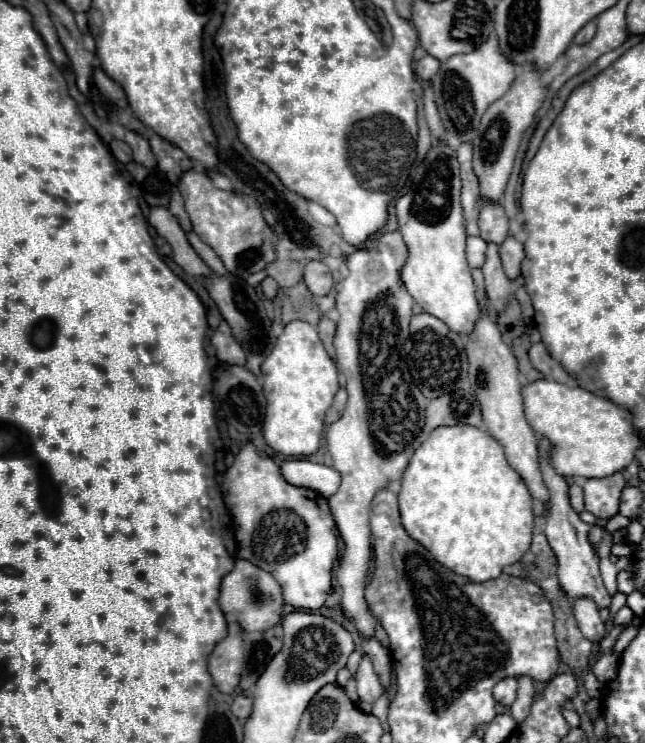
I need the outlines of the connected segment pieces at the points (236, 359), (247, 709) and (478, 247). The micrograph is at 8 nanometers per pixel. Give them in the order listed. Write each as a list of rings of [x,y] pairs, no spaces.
[[[225,320],[219,324],[215,334],[211,336],[211,344],[215,346],[217,358],[221,362],[239,364],[239,366],[245,364],[245,352],[239,346],[239,342],[235,340],[235,336],[233,336],[233,332],[231,332],[231,328],[229,328],[229,324]]]
[[[237,694],[235,700],[233,700],[233,704],[231,704],[231,712],[233,712],[237,718],[245,720],[245,718],[249,718],[249,714],[251,714],[251,706],[253,706],[253,698],[251,698],[251,696],[247,696],[247,694]]]
[[[467,236],[467,264],[469,268],[483,268],[485,264],[485,250],[487,250],[487,242],[483,238],[475,238],[475,236]]]

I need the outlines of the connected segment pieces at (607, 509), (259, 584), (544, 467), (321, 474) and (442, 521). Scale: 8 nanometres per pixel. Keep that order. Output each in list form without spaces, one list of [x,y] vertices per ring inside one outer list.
[[[621,472],[607,478],[589,478],[583,486],[585,490],[585,510],[589,510],[597,518],[611,518],[619,512],[621,490],[627,480]]]
[[[237,558],[235,568],[223,578],[219,606],[225,614],[233,614],[245,632],[265,632],[281,622],[285,602],[281,596],[281,586],[269,572],[261,570],[249,560]]]
[[[539,438],[539,464],[541,464],[541,474],[545,478],[545,484],[549,488],[549,510],[545,514],[545,536],[549,540],[549,546],[557,558],[557,578],[559,578],[559,586],[561,590],[565,592],[565,596],[569,600],[575,600],[575,598],[591,598],[597,608],[609,608],[611,606],[611,596],[607,594],[605,586],[603,586],[603,580],[601,580],[601,574],[599,574],[599,558],[597,558],[597,552],[589,546],[589,540],[587,540],[587,534],[589,534],[589,524],[581,522],[579,514],[571,508],[569,504],[569,484],[567,480],[555,472],[555,468],[551,466],[551,458],[549,458],[549,452],[551,452],[551,444],[547,438]]]
[[[287,460],[281,466],[281,474],[289,484],[315,490],[323,498],[333,496],[341,482],[341,476],[337,474],[337,470],[309,460]]]
[[[439,426],[429,434],[411,456],[401,478],[399,510],[403,528],[411,538],[421,542],[437,562],[473,582],[497,578],[503,566],[519,562],[531,544],[533,498],[523,478],[509,466],[503,446],[491,434],[475,426]]]

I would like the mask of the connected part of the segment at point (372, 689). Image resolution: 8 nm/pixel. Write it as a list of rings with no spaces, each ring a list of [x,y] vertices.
[[[365,654],[359,670],[357,670],[357,694],[361,702],[375,702],[383,694],[383,686],[379,678],[373,672],[373,664],[369,662],[369,656]]]

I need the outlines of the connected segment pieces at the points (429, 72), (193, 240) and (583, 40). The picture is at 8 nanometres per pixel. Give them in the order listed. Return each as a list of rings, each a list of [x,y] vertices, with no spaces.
[[[425,56],[425,58],[421,58],[421,60],[415,62],[415,68],[417,68],[417,74],[421,78],[431,80],[433,74],[437,74],[437,70],[439,70],[439,60],[433,58],[433,56]]]
[[[187,232],[187,242],[191,244],[191,248],[201,256],[201,260],[211,268],[211,270],[217,270],[217,274],[227,274],[221,258],[217,258],[217,254],[199,240],[199,236],[195,232]]]
[[[589,22],[589,24],[585,24],[579,32],[577,32],[577,36],[575,36],[575,44],[587,44],[591,38],[593,38],[593,34],[595,34],[595,22]]]

